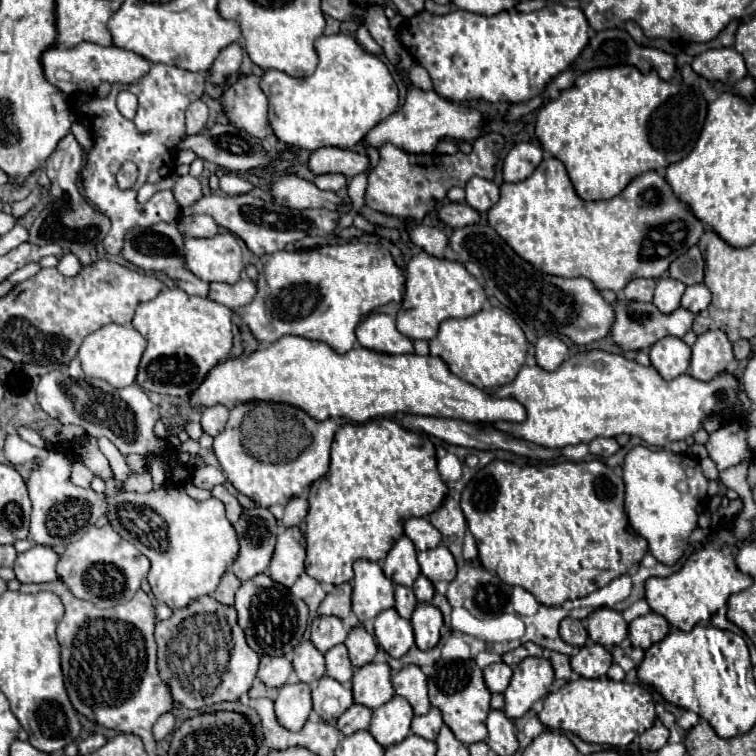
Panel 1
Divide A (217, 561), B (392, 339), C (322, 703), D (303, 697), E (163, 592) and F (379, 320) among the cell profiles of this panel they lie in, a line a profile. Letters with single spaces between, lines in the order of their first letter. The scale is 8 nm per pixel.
A E
B F
C
D

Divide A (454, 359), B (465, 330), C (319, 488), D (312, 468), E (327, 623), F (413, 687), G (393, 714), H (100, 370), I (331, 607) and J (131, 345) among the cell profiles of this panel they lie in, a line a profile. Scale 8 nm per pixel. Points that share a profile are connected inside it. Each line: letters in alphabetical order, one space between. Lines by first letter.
A B
C
D
E
F
G
H J
I

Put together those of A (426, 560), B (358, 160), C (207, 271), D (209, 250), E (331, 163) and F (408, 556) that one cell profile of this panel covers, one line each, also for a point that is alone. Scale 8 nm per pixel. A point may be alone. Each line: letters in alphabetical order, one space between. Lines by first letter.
A
B E
C D
F

